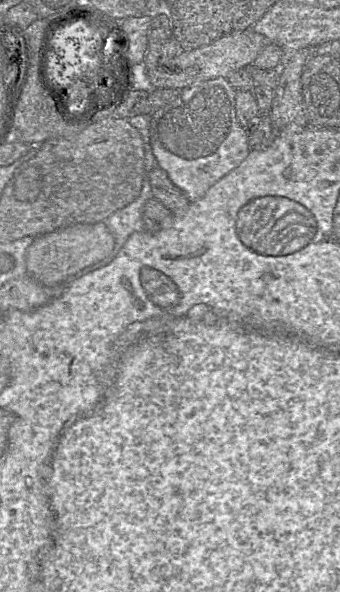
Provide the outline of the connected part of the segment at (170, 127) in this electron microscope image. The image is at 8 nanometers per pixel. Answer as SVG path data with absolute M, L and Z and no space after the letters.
M218 77L180 90L174 100L151 114L149 137L157 166L167 173L190 202L201 199L216 182L238 167L251 151L247 131L237 119L235 95L236 90L227 79Z

